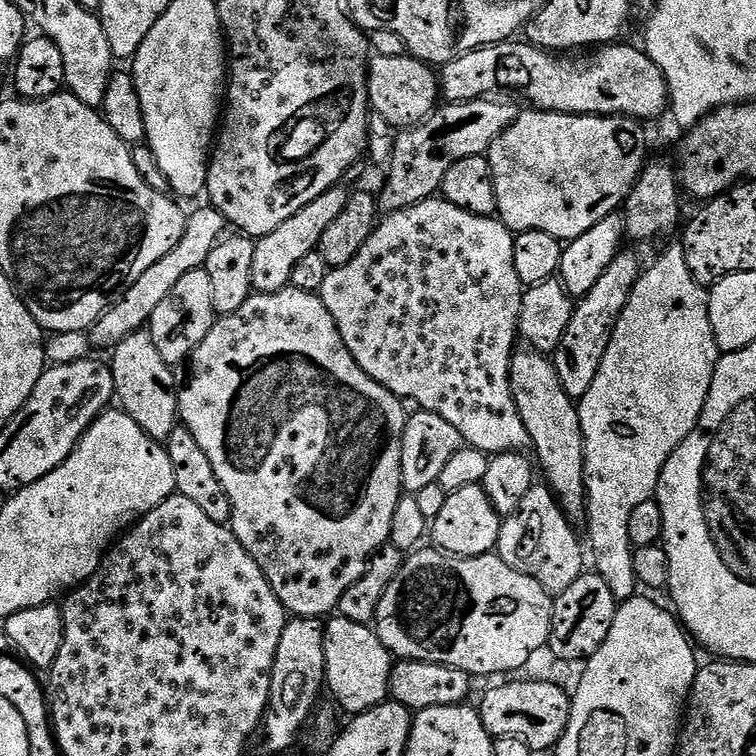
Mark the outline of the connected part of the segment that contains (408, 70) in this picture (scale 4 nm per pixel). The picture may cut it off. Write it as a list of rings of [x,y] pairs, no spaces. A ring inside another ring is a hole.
[[[376,56],[368,65],[368,102],[371,111],[386,118],[393,129],[407,130],[419,124],[436,111],[441,96],[437,73],[413,56]]]

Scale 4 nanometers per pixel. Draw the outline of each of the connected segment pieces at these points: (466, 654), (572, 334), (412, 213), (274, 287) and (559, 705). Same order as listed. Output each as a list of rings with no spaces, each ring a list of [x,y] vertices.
[[[424,546],[411,553],[405,559],[404,565],[400,567],[398,574],[394,578],[394,582],[390,582],[390,586],[386,586],[386,594],[382,594],[382,602],[378,602],[374,631],[376,637],[382,642],[382,646],[386,646],[393,657],[400,660],[421,660],[422,662],[434,662],[435,664],[454,666],[455,668],[461,668],[462,671],[467,672],[473,678],[479,678],[479,676],[496,676],[499,672],[512,672],[508,674],[516,674],[519,673],[516,671],[539,648],[543,649],[547,645],[548,635],[552,629],[552,602],[553,597],[549,596],[548,592],[542,586],[538,586],[538,582],[534,582],[534,578],[530,578],[526,574],[522,574],[518,570],[506,566],[506,562],[502,562],[502,558],[498,554],[462,557],[443,552],[435,546]]]
[[[622,250],[614,258],[614,262],[606,266],[606,274],[598,278],[598,282],[590,289],[590,294],[575,301],[570,326],[566,326],[562,342],[558,342],[555,352],[550,356],[552,364],[558,370],[558,378],[562,378],[562,390],[566,390],[572,400],[579,402],[586,390],[590,390],[594,378],[598,378],[598,370],[602,366],[602,358],[606,358],[606,350],[610,346],[610,338],[614,334],[618,318],[641,275],[639,254]]]
[[[443,198],[423,200],[409,208],[397,212],[389,212],[377,223],[376,229],[366,238],[366,246],[346,262],[346,266],[329,271],[326,282],[322,282],[318,293],[320,300],[330,310],[330,318],[338,326],[342,334],[342,342],[346,342],[346,350],[354,354],[354,362],[366,370],[374,382],[378,382],[386,390],[390,390],[400,398],[411,397],[421,402],[423,411],[438,414],[438,418],[446,418],[458,434],[462,434],[465,445],[477,448],[480,452],[495,454],[498,452],[524,452],[531,445],[530,434],[526,434],[526,426],[522,426],[522,418],[518,414],[518,406],[514,402],[514,394],[510,390],[510,366],[512,353],[517,351],[518,333],[520,331],[520,315],[522,314],[522,298],[526,291],[518,278],[518,270],[514,270],[514,242],[516,237],[500,219],[490,216],[470,214]]]
[[[343,186],[326,190],[326,194],[322,194],[314,202],[310,202],[310,206],[302,206],[302,210],[298,210],[296,216],[291,216],[289,220],[282,222],[278,226],[278,230],[256,240],[252,286],[257,293],[280,292],[291,285],[294,266],[298,266],[298,261],[306,258],[306,254],[319,249],[322,234],[326,234],[326,229],[334,223],[334,218],[338,218],[338,214],[342,214],[349,195],[349,189]]]
[[[512,678],[509,684],[500,684],[497,688],[492,688],[484,697],[481,698],[480,704],[478,703],[478,711],[480,717],[482,718],[482,726],[486,726],[486,730],[490,735],[495,738],[501,736],[502,738],[518,738],[521,742],[526,742],[530,746],[530,750],[533,754],[540,754],[547,750],[555,749],[556,744],[562,738],[562,734],[566,730],[566,726],[570,722],[570,710],[572,709],[572,696],[570,695],[569,689],[568,692],[560,684],[551,684],[548,680],[516,680],[520,678]]]

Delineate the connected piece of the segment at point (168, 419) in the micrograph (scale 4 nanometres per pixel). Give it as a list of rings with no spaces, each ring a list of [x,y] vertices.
[[[141,330],[130,334],[117,348],[111,349],[110,367],[114,374],[115,399],[120,400],[119,407],[151,440],[167,441],[168,435],[178,426],[176,390],[178,376],[173,365],[167,364],[154,346],[151,331]]]

